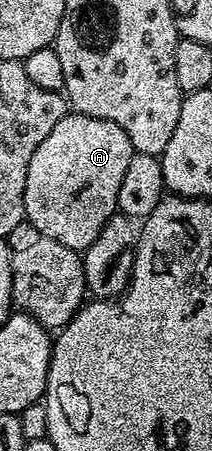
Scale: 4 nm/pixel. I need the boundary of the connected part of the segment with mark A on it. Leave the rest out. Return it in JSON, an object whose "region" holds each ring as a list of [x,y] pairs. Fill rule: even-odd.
{"region":[[[67,112],[56,127],[36,147],[32,154],[32,163],[28,163],[28,175],[24,183],[25,220],[38,233],[48,239],[56,239],[56,243],[64,243],[64,247],[75,251],[84,251],[100,235],[104,223],[113,213],[118,212],[118,196],[120,195],[120,182],[124,179],[124,171],[128,162],[134,158],[134,148],[116,123],[108,123],[108,119],[96,119],[83,113]]]}

